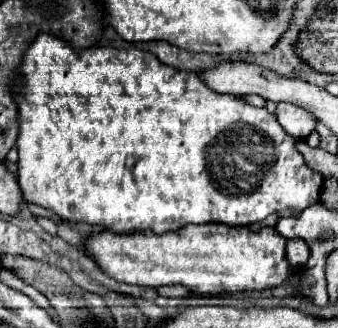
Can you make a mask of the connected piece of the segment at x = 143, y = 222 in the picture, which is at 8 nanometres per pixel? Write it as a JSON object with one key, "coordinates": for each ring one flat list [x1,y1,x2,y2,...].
{"coordinates":[[40,35,34,39,22,61,22,85,16,89,16,103,20,113,20,133,18,133,18,183,24,191,24,199,52,209,62,219,70,223,86,223,106,227,114,233,132,233,140,229,150,229,154,233,166,233,180,229,188,223,228,223,228,225,250,225,264,221,274,211,296,209,302,211,320,201,322,175,310,169,296,149,298,139,288,135,276,115,266,109,250,107,234,95,220,95,208,89,194,71,178,71,170,65,158,61,150,51,140,49,114,49,114,47,90,47,76,51,68,47,66,41,52,35]]}

